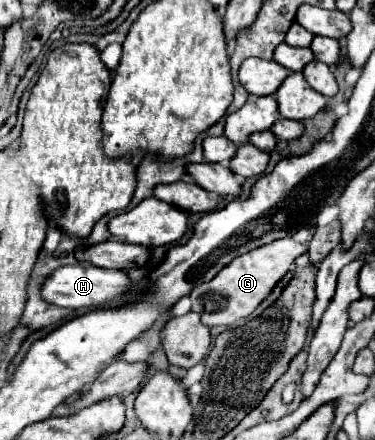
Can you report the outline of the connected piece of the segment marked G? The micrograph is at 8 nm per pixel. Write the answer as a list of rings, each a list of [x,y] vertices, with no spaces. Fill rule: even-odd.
[[[281,238],[277,242],[259,246],[257,250],[235,258],[229,266],[225,266],[213,280],[195,286],[191,292],[193,312],[201,316],[201,322],[205,326],[231,326],[239,318],[249,316],[261,300],[273,290],[273,286],[287,274],[293,260],[307,252],[307,246],[301,246],[293,242],[291,238]]]

